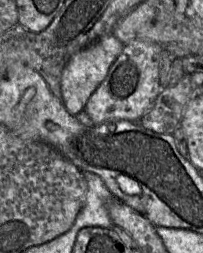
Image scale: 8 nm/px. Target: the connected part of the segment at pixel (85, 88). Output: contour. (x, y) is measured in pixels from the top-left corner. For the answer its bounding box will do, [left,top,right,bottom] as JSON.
[61,34,124,116]

